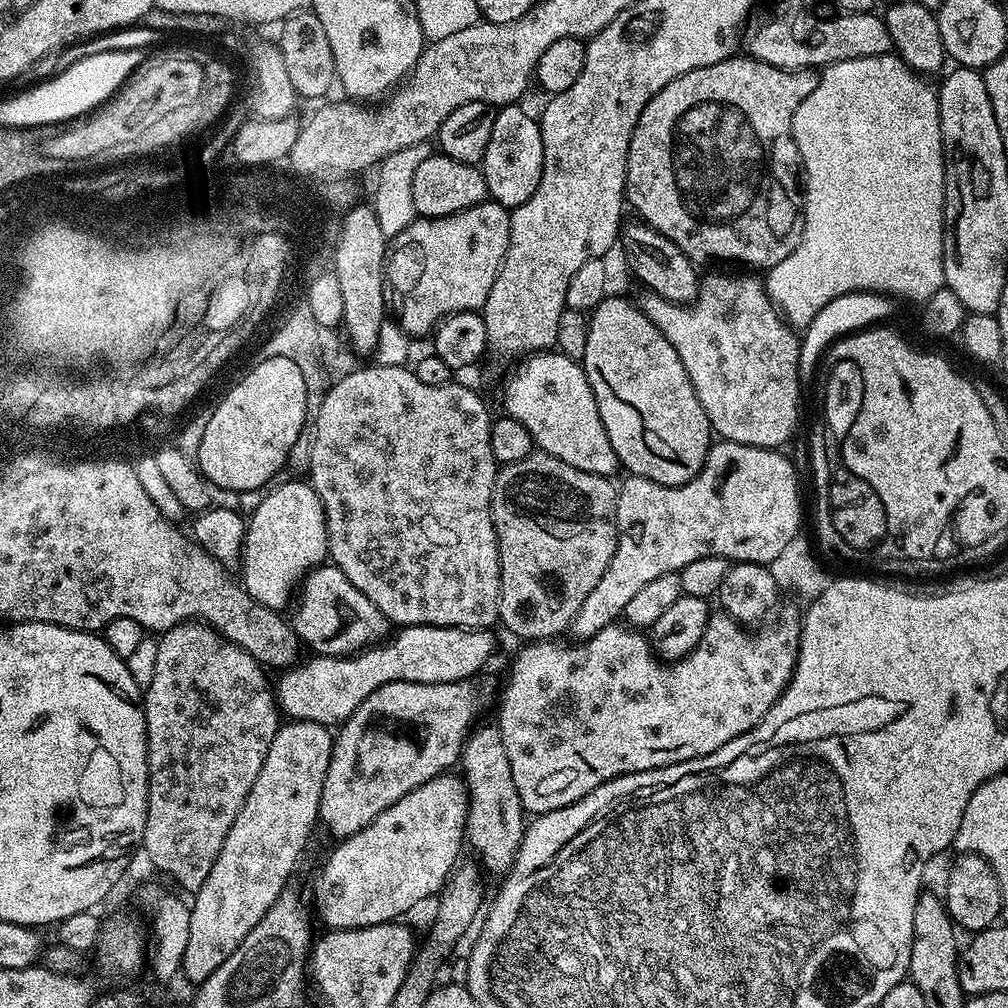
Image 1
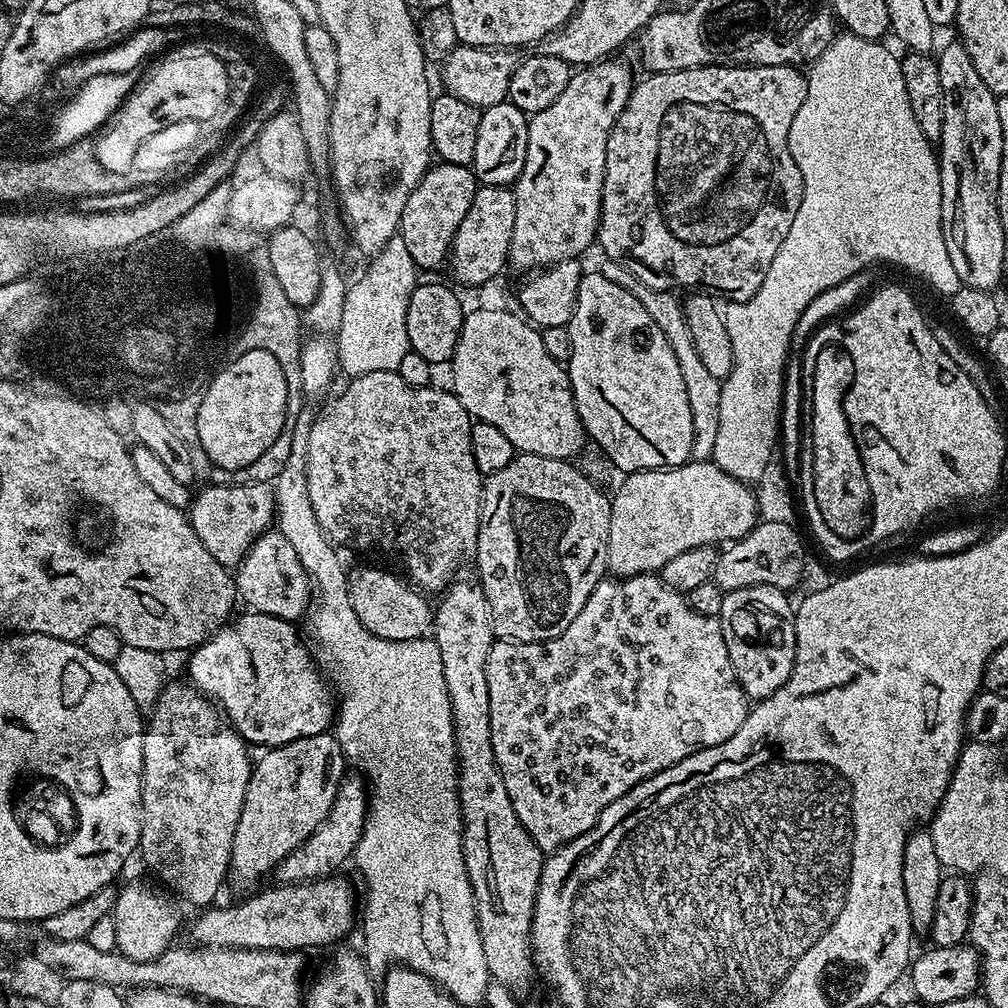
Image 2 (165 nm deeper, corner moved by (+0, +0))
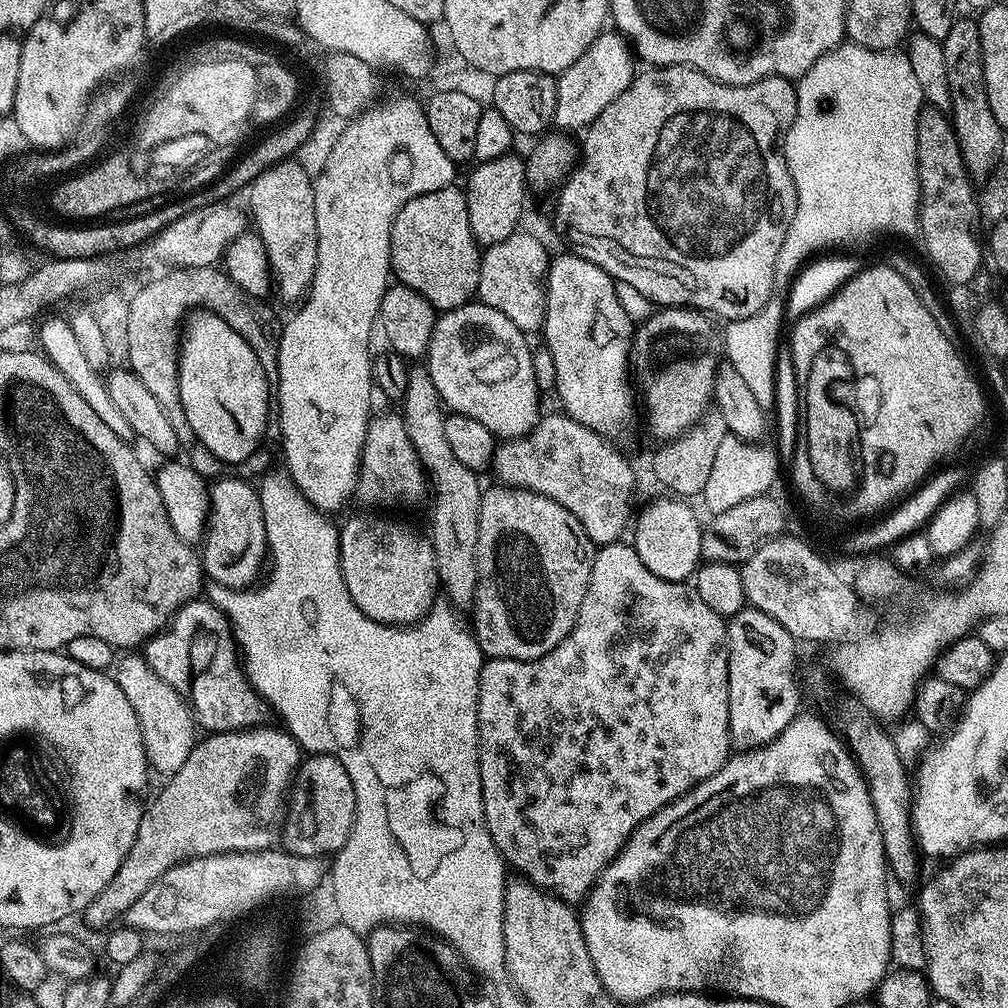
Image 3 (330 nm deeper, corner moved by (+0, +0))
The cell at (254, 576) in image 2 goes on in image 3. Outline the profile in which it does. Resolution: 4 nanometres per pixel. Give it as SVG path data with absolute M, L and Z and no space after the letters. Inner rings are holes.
M232 476L210 488L208 522L202 537L202 567L211 583L243 590L257 579L256 571L263 560L265 563L268 539L259 491L247 479Z

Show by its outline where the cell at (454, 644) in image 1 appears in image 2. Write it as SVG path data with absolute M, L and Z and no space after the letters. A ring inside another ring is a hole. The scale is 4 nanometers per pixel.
M251 610L245 613L245 616L237 615L225 624L212 639L191 649L187 657L187 679L192 687L215 701L228 723L249 745L261 744L261 749L264 750L289 744L303 736L317 736L328 732L336 719L338 704L334 699L333 689L322 675L309 645L306 640L304 645L303 638L296 633L297 625L290 620L274 618L270 614Z

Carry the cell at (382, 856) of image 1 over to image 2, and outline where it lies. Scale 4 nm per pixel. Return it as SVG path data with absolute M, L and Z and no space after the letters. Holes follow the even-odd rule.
M342 876L300 884L278 884L234 908L205 909L194 922L191 940L199 947L301 951L330 944L348 933L354 922L354 892Z

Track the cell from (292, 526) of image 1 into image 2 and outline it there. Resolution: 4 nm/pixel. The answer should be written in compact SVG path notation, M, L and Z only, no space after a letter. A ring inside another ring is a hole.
M213 483L195 493L190 504L190 519L194 534L202 538L202 546L218 558L223 568L235 570L240 567L250 546L263 532L273 527L276 514L276 494L267 483L230 485Z

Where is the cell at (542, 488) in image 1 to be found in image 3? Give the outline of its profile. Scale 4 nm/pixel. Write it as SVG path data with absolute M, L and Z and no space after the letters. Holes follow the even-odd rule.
M495 486L496 488L485 487L480 497L480 513L478 514L478 546L476 547L476 596L472 599L470 611L470 628L476 637L478 646L485 657L498 660L536 660L542 654L554 650L562 638L570 634L570 630L576 625L578 610L582 606L582 598L586 598L586 590L590 582L590 570L592 560L596 556L597 545L592 543L587 536L586 530L580 525L578 518L549 497L540 496L536 492L530 492L524 488L512 488Z

